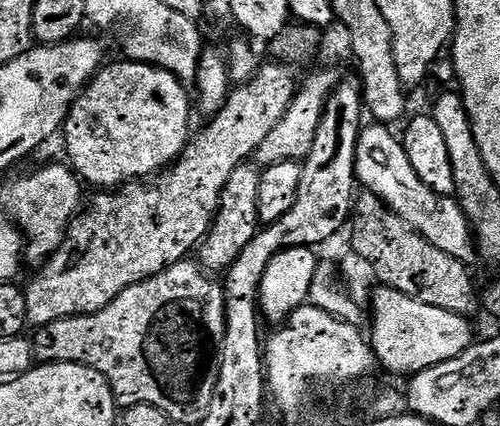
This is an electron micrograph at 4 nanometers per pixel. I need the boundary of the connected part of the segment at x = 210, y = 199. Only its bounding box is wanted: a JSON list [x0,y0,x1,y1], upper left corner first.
[25,64,296,327]

